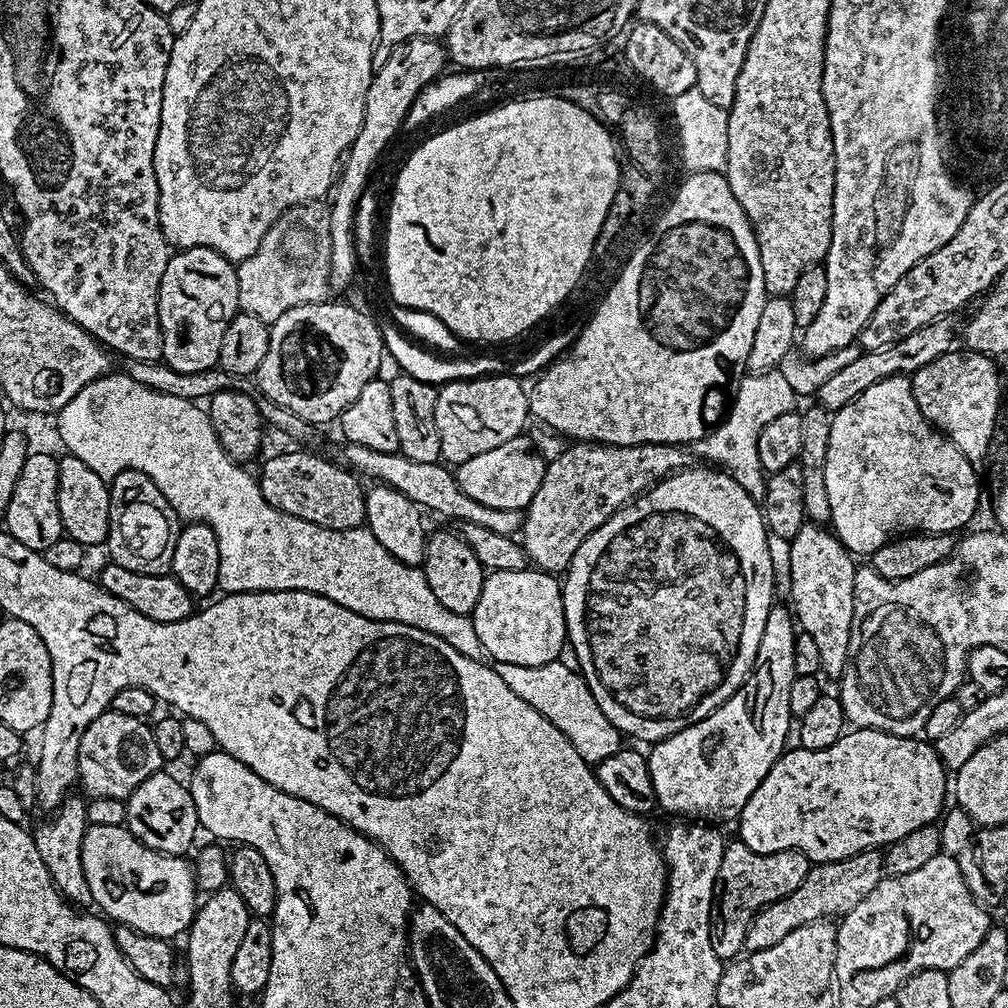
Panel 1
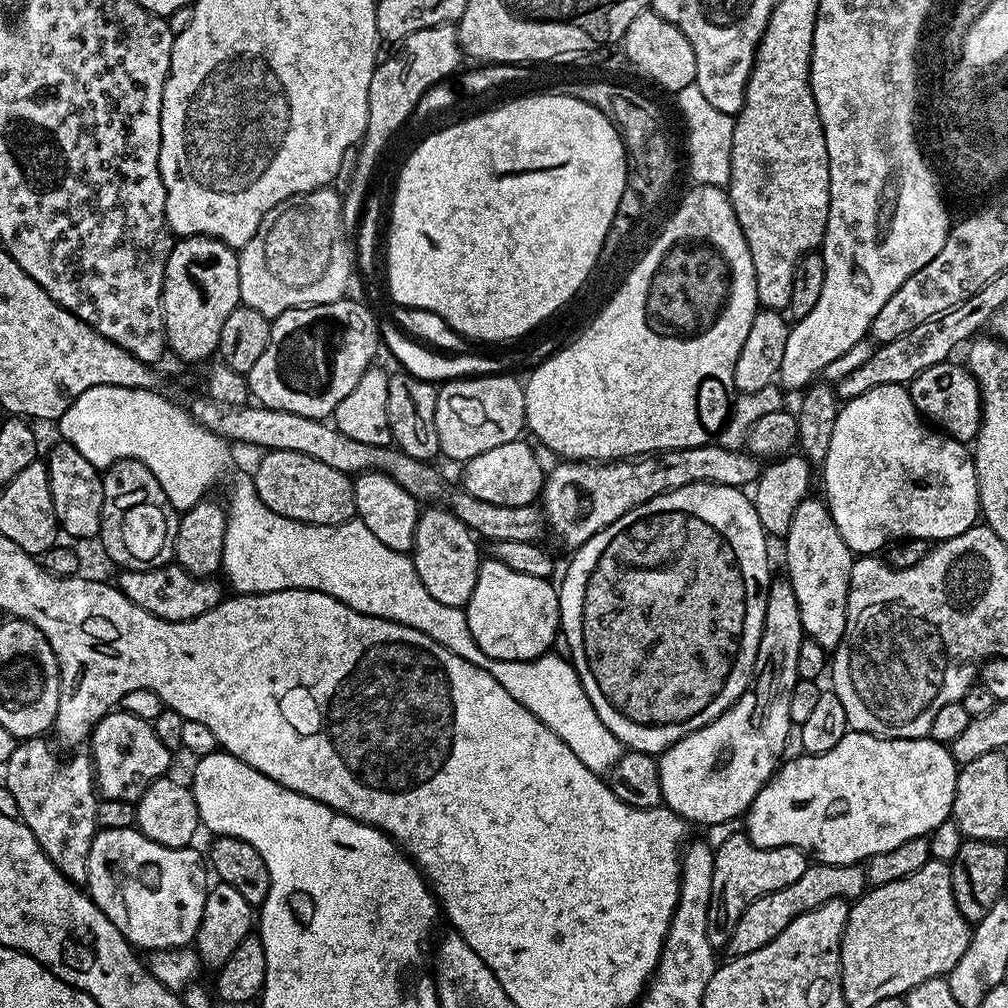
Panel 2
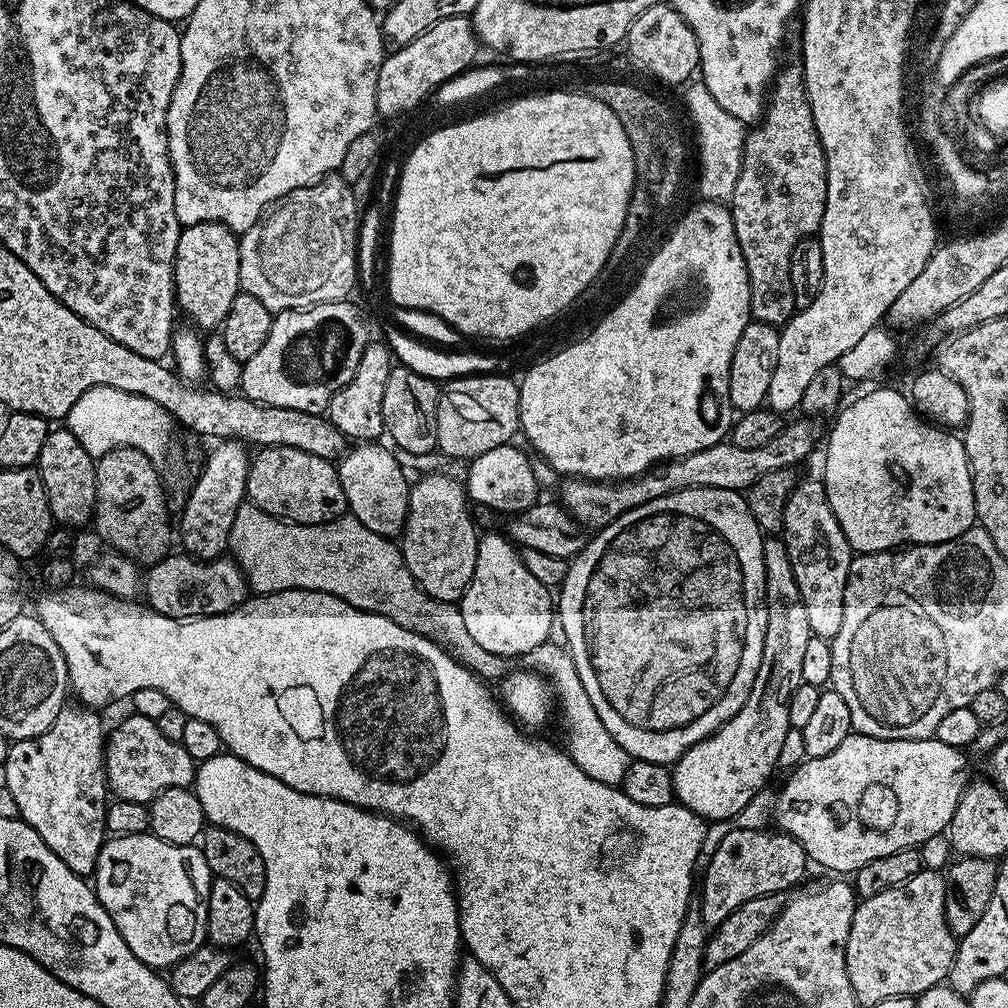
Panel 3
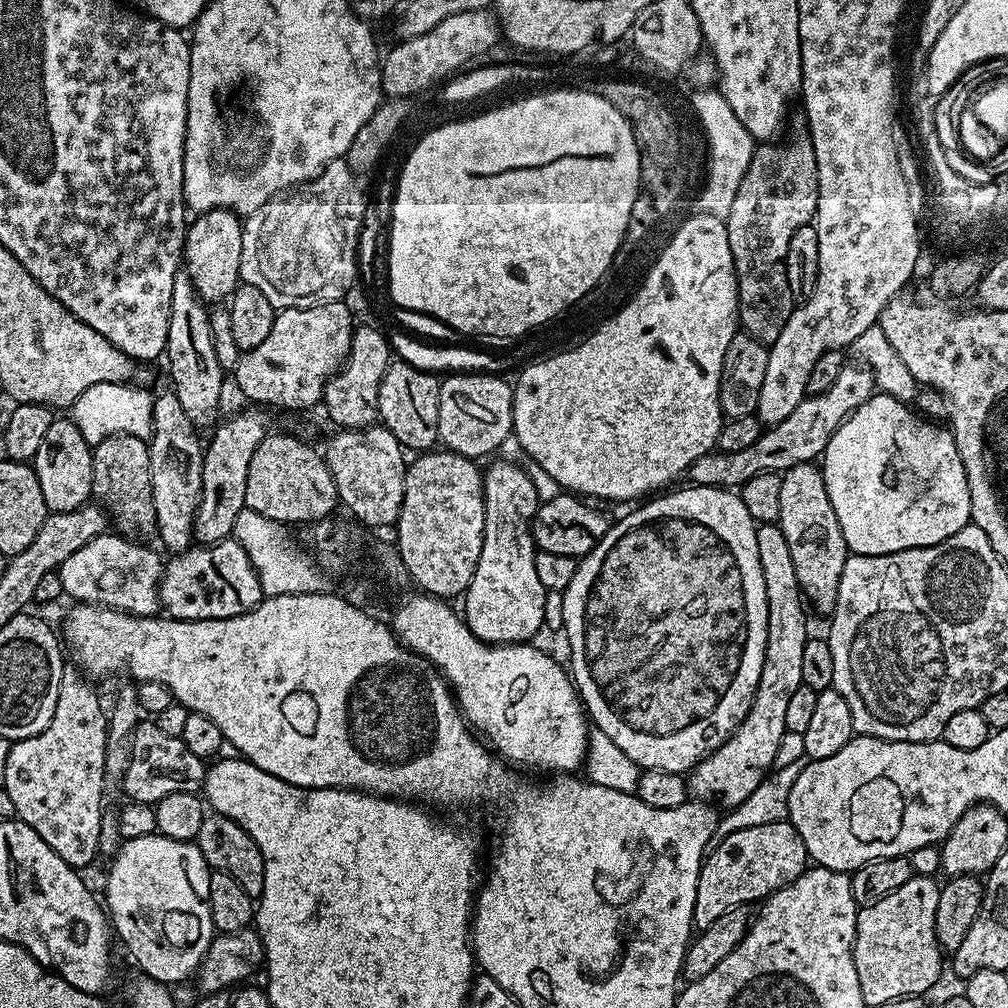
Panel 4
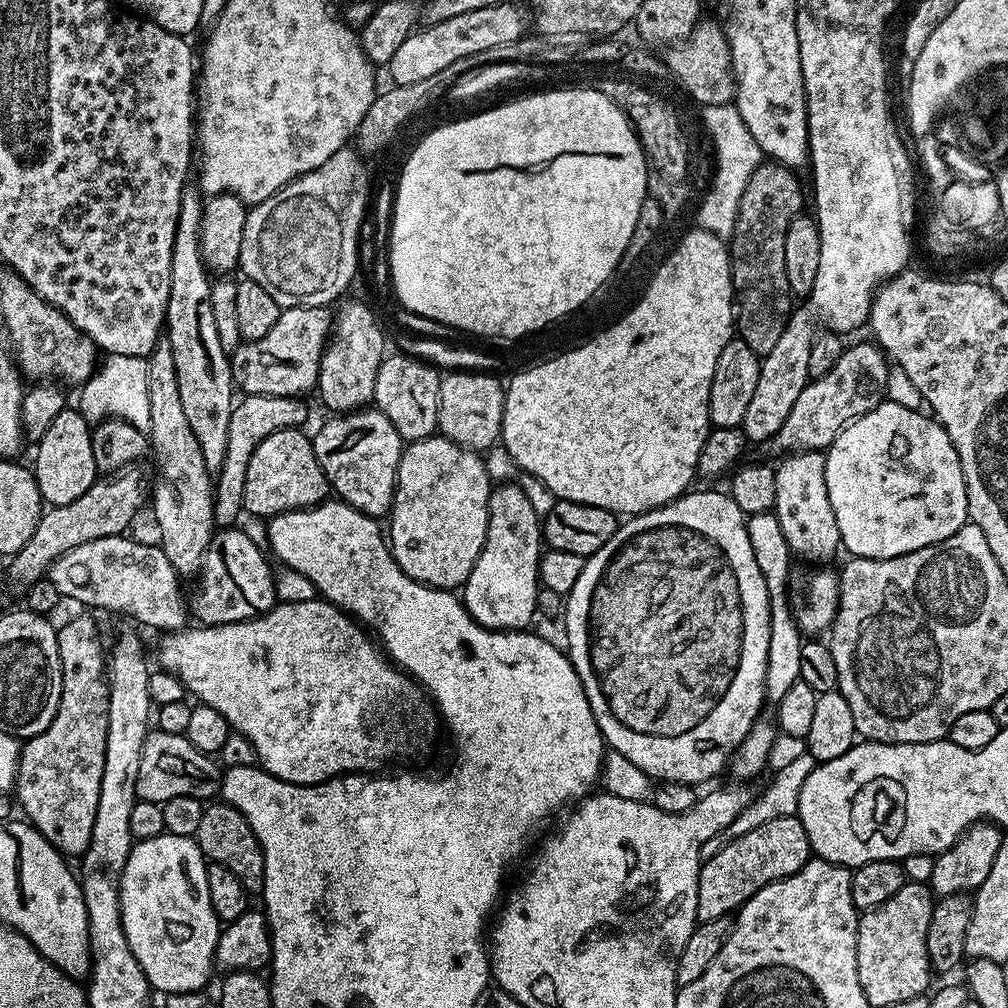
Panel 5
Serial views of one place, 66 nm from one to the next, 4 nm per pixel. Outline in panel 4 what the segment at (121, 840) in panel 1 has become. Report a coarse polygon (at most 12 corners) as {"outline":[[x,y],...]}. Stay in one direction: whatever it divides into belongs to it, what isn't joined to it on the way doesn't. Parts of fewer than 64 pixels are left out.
{"outline":[[198,844],[119,845],[106,912],[151,980],[175,986],[214,935]]}

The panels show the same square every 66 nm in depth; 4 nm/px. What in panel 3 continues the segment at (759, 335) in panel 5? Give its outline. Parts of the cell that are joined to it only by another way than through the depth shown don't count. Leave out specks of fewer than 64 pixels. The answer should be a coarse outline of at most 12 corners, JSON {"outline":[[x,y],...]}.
{"outline":[[799,63],[747,129],[730,199],[751,319],[797,311],[790,258],[826,210]]}

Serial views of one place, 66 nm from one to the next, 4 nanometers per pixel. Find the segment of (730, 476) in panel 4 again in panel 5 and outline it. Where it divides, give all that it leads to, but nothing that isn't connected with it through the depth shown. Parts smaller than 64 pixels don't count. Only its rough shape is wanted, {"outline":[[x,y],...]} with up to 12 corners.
{"outline":[[849,343],[809,379],[776,458],[824,452],[847,424],[885,403],[887,355]]}

